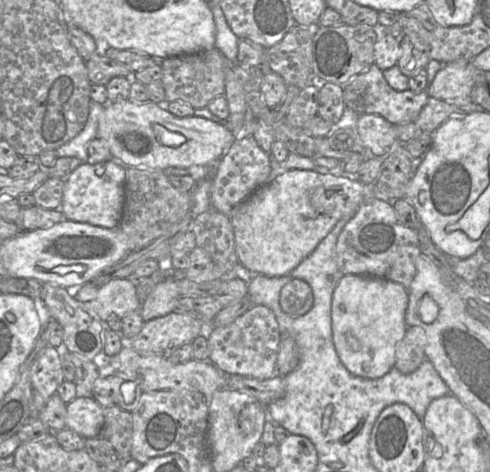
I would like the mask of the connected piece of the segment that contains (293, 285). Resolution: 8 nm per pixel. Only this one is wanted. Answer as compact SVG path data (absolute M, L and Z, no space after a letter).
M293 278L281 289L279 303L288 318L300 319L311 312L314 295L307 282Z

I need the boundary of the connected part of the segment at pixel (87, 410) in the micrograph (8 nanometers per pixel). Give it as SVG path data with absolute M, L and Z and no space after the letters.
M76 397L66 409L66 428L84 439L99 437L105 422L104 408L92 397Z

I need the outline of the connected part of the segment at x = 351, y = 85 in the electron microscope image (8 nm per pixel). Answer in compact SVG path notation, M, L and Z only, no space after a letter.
M372 64L353 77L343 87L343 99L347 108L358 114L380 115L394 125L414 122L429 99L427 91L412 92L409 89L397 91L391 88L383 75L383 71L376 64Z

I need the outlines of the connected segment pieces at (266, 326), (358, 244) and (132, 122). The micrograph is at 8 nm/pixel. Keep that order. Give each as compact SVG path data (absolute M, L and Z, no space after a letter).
M254 305L225 327L204 325L204 332L201 335L208 339L209 361L223 374L240 375L258 380L279 376L277 374L277 358L281 331L274 313L266 306Z
M369 196L342 229L337 241L337 264L343 275L370 275L397 282L409 290L416 274L416 259L421 254L418 232L398 220L392 202Z
M129 99L105 105L100 115L96 137L107 142L113 159L124 166L160 170L176 167L188 169L193 165L213 166L235 141L229 129L211 120L194 115L176 117L165 106L159 106L153 102L134 103Z

